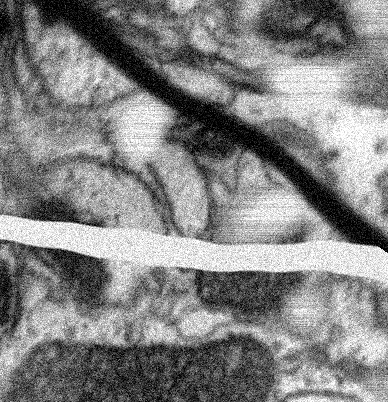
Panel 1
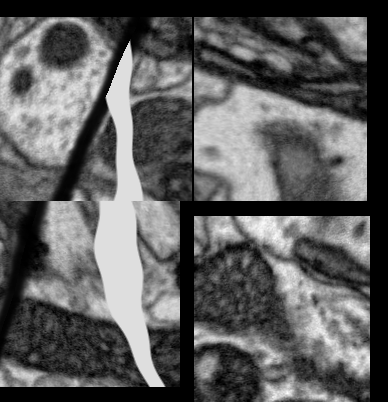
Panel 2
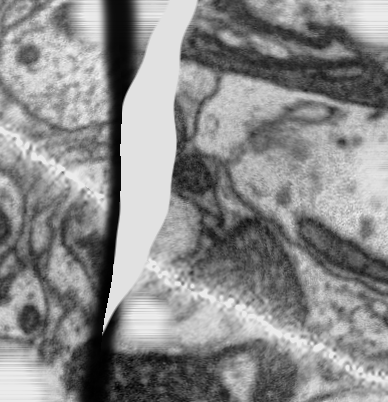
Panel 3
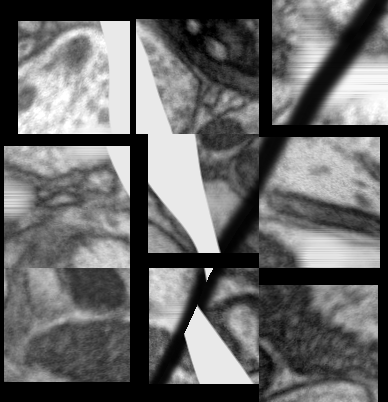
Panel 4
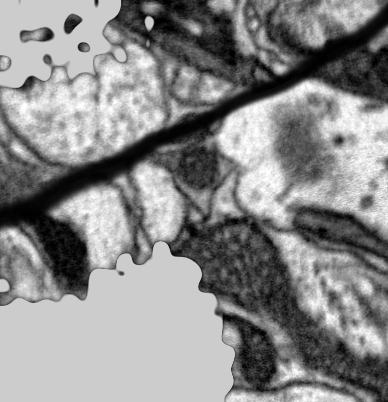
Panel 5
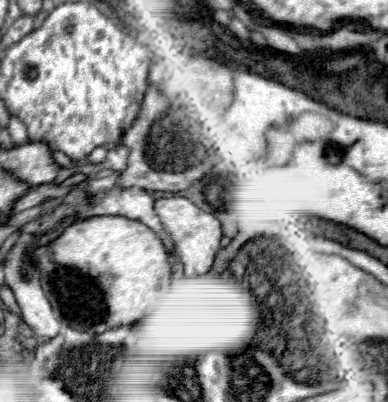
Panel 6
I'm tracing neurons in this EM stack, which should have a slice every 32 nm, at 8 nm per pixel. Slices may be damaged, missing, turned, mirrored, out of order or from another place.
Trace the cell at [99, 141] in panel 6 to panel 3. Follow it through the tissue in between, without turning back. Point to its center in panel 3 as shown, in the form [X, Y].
[78, 62]

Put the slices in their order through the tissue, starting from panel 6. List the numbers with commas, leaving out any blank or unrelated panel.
6, 4, 3, 5, 2, 1

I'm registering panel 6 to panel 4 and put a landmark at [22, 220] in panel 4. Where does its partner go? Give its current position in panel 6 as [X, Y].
[21, 202]

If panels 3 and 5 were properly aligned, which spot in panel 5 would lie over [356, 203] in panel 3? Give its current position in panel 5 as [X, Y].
[355, 186]

